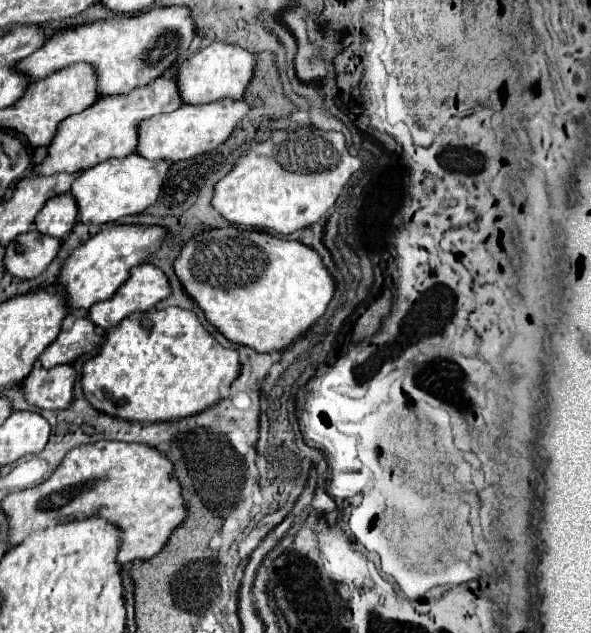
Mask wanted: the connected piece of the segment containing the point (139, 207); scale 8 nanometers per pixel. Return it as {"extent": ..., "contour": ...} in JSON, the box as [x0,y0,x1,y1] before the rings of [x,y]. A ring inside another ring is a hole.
{"extent":[72,154,170,224],"contour":[[[138,154],[126,158],[112,158],[98,166],[84,170],[72,184],[72,196],[78,206],[78,220],[84,224],[106,224],[122,216],[138,214],[152,206],[160,196],[160,188],[170,170],[168,162],[152,162]]]}

